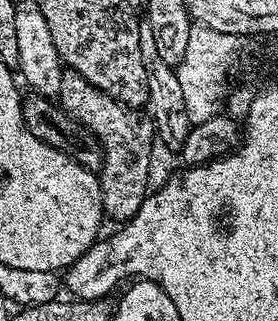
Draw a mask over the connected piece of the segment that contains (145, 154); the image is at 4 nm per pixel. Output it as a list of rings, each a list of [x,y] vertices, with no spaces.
[[[69,69],[63,71],[57,102],[89,133],[95,134],[103,145],[103,169],[97,174],[103,212],[108,219],[116,218],[119,224],[126,224],[141,208],[149,193],[151,141],[155,142],[157,138],[154,118],[142,109],[113,100],[113,96],[93,88],[89,80]]]

